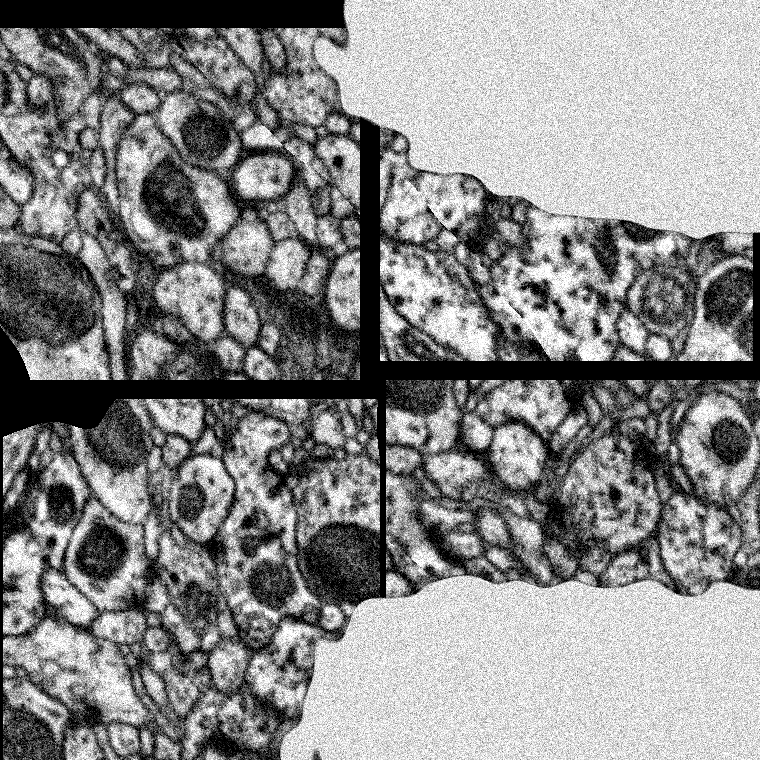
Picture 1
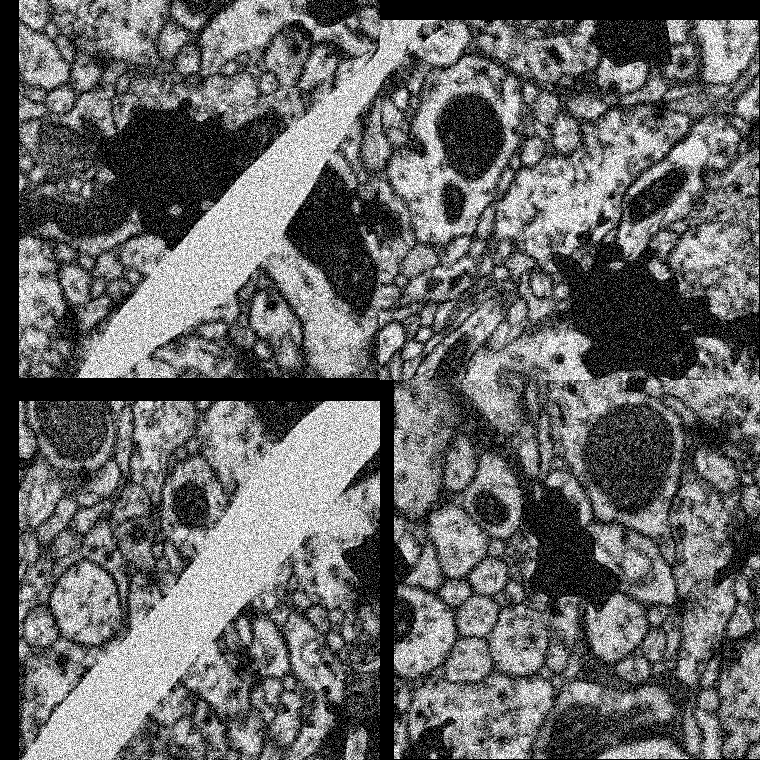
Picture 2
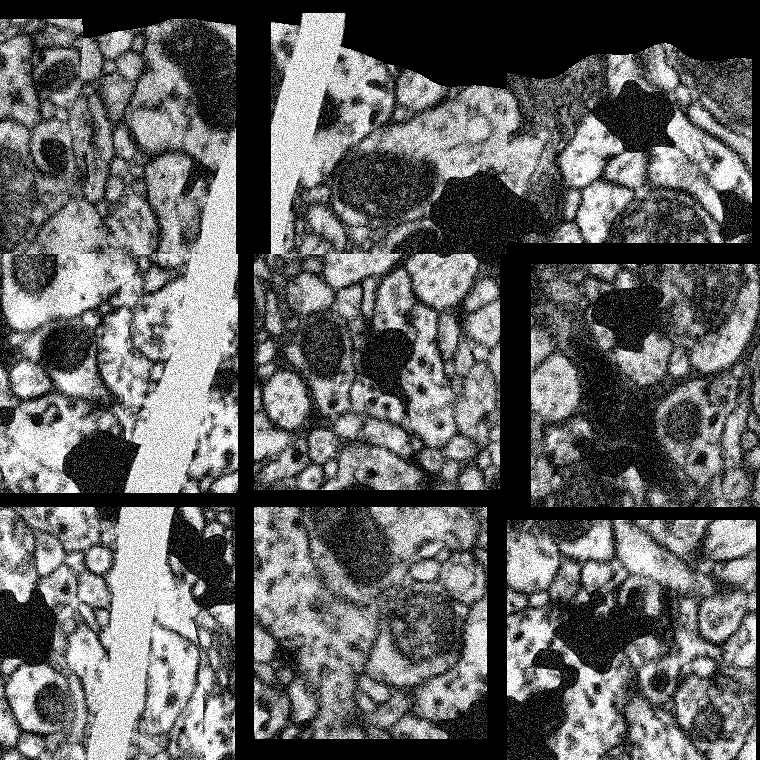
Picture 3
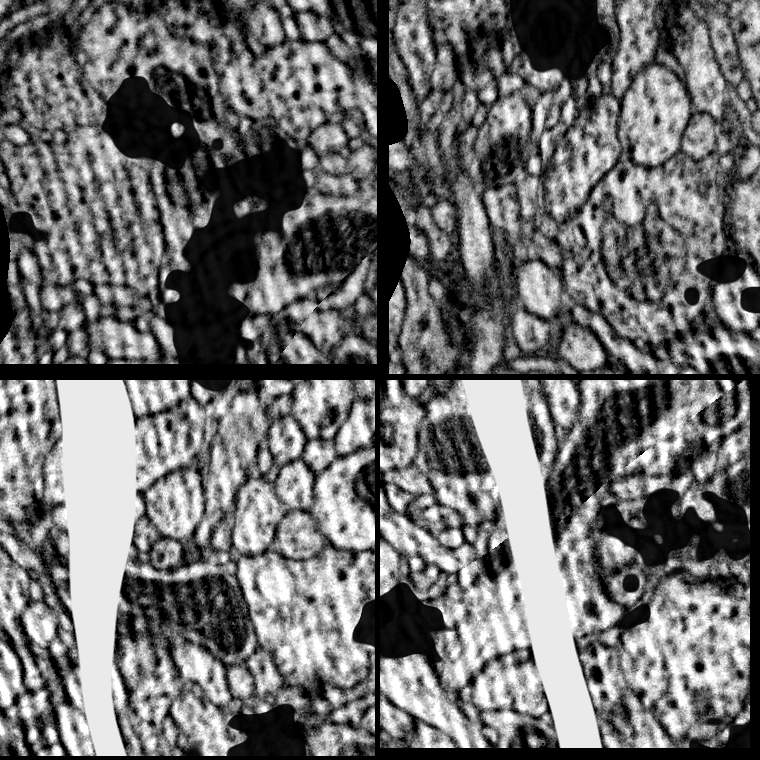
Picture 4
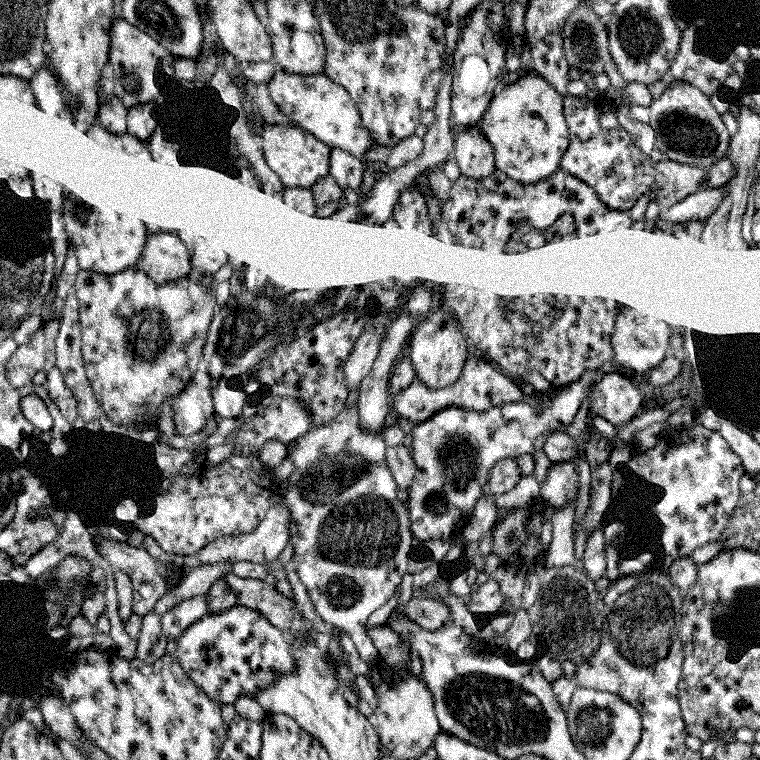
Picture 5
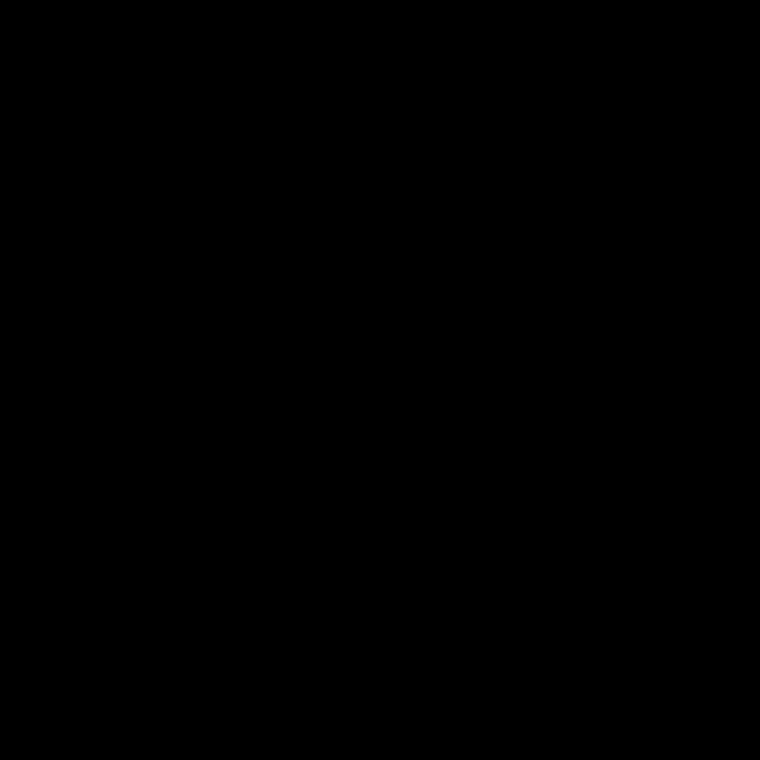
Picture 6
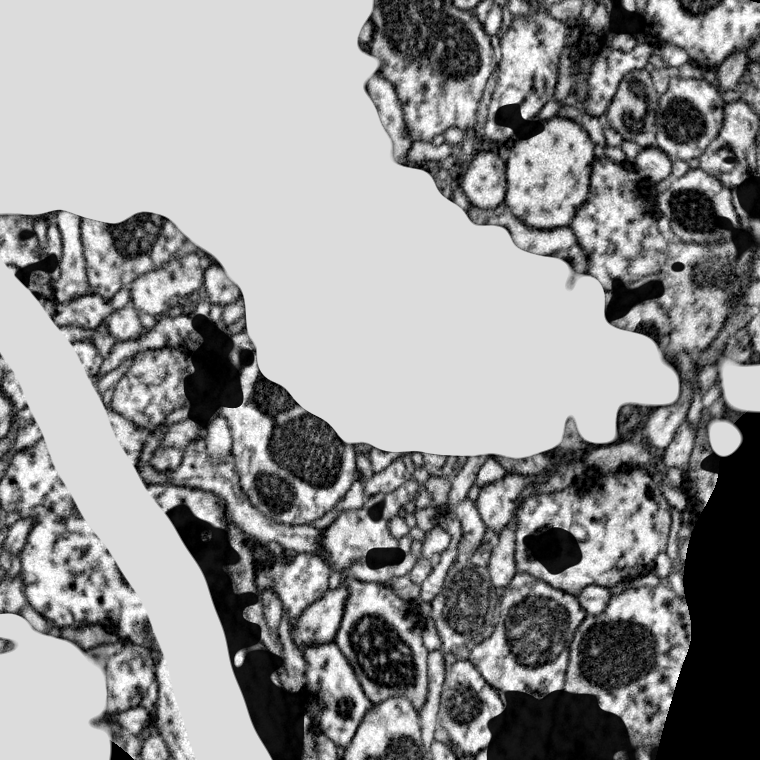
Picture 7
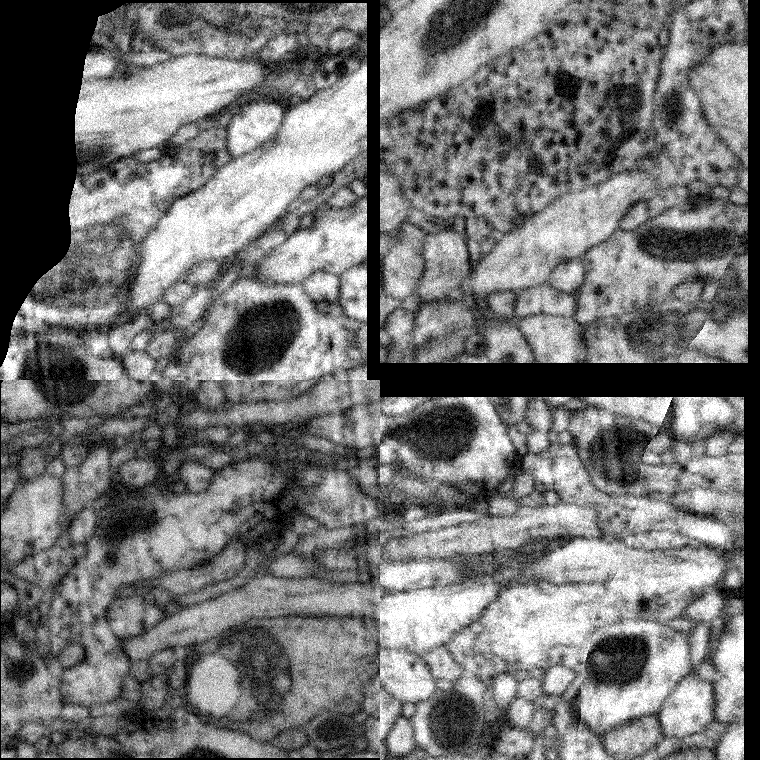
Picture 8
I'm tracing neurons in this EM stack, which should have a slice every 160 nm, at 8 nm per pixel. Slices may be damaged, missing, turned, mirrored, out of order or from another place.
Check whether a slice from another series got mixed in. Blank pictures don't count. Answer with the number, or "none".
8

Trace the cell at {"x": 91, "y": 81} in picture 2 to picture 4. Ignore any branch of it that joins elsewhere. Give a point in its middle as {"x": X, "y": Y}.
{"x": 640, "y": 396}

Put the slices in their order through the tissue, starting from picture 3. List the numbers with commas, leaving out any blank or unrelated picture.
3, 1, 7, 5, 4, 2

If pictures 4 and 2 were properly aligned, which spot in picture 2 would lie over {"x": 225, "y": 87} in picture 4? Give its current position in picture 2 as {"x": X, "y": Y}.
{"x": 615, "y": 202}

